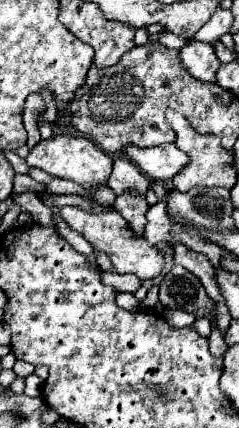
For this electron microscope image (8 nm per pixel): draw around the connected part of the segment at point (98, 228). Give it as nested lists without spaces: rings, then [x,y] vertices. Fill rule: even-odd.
[[[65,206],[59,210],[61,218],[69,224],[71,230],[79,232],[87,242],[93,244],[95,250],[103,252],[109,256],[109,260],[113,262],[113,268],[117,274],[135,274],[137,278],[145,280],[145,278],[155,278],[161,268],[163,268],[163,254],[151,246],[145,238],[135,238],[133,230],[129,228],[129,224],[125,224],[123,216],[111,208],[111,210],[103,210],[103,212],[87,212],[79,206]]]

